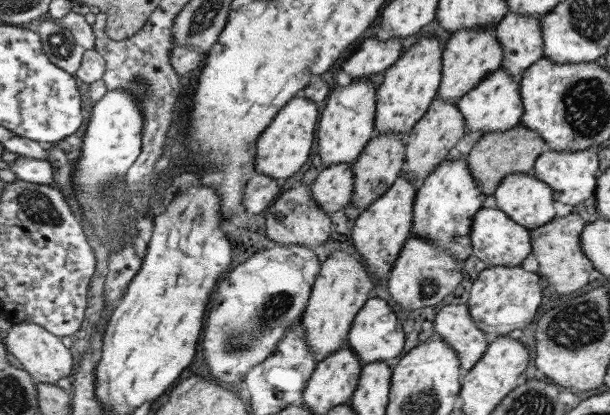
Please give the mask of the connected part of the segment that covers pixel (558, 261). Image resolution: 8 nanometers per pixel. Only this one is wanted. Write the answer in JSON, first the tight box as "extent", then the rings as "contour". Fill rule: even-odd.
{"extent":[528,211,594,295],"contour":[[[574,211],[563,217],[554,216],[543,226],[528,231],[530,252],[538,264],[536,273],[545,278],[548,289],[558,295],[571,294],[585,286],[589,282],[589,272],[594,269],[579,246],[579,235],[584,226],[585,222]]]}

